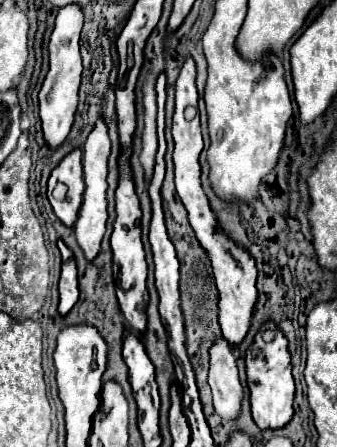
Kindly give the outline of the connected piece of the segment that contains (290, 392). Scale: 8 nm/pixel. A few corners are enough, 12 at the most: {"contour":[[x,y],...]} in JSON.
{"contour":[[261,335],[247,357],[251,413],[261,431],[293,419],[287,339]]}

